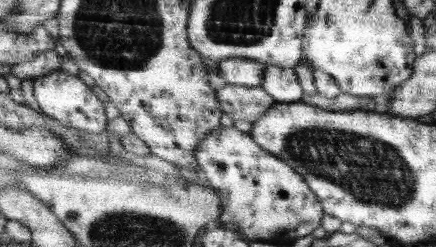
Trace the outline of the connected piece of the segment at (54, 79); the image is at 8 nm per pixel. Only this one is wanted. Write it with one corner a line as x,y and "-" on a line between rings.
60,69
44,76
32,78
34,97
42,114
46,114
60,124
80,129
90,134
100,134
107,129
107,118
104,113
105,104
92,92
79,76
63,73

